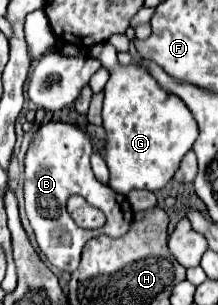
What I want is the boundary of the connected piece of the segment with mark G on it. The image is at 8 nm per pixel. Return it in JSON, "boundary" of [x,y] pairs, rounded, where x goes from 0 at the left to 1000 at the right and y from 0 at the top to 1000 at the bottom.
{"boundary":[[[491,138],[417,151],[408,184],[472,203],[500,230],[472,328],[472,420],[491,433],[482,531],[509,564],[500,610],[583,636],[601,623],[739,623],[803,570],[830,518],[876,492],[913,446],[913,420],[867,374],[867,354],[720,275],[656,216],[555,216],[518,151]]]}

